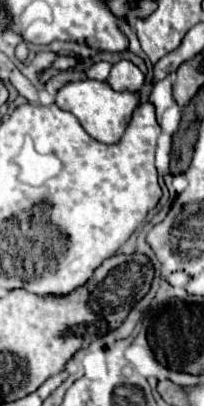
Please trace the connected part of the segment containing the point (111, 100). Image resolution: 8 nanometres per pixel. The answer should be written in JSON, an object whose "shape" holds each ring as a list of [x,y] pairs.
{"shape":[[[83,80],[83,82],[75,82],[75,84],[65,84],[57,92],[55,104],[61,110],[71,112],[91,138],[95,138],[95,140],[99,140],[103,144],[117,144],[121,140],[121,136],[125,134],[125,128],[131,122],[133,110],[139,104],[139,94],[115,92],[107,82]]]}

